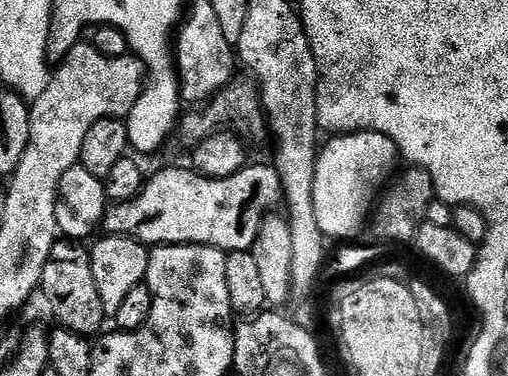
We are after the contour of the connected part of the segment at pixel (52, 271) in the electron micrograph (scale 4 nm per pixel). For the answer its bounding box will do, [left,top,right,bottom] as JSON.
[39,240,107,336]

